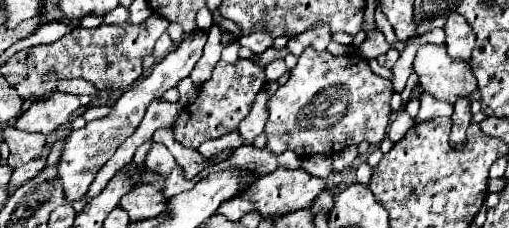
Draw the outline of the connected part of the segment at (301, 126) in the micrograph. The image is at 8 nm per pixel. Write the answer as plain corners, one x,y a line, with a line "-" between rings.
305,50
299,56
299,62
295,68
289,72
289,80
277,88
273,98
267,102
267,124
265,124
265,134
267,134
267,150
273,154
283,154
285,150
295,152
299,158
313,156
313,154
325,154
325,156
337,156
343,148
351,144
359,144
367,140
369,144
379,144
385,134
387,126
391,120
391,94
393,86
389,80
377,76
369,62
359,56
359,54
345,54
345,56
333,56
327,50
315,52
315,50

